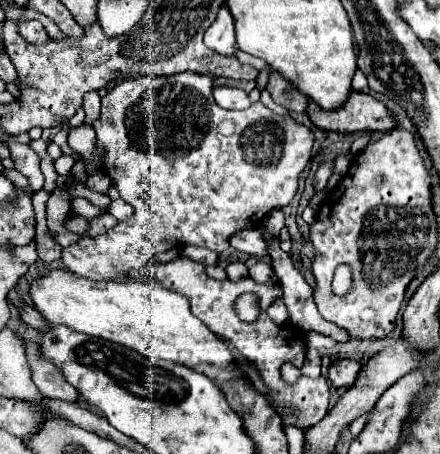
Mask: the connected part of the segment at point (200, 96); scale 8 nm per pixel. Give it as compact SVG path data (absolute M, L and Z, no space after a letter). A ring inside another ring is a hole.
M193 72L169 77L143 75L139 79L121 81L101 99L101 117L93 123L93 128L82 125L70 130L67 143L85 157L89 175L98 170L92 157L97 133L97 143L105 149L103 167L107 169L107 175L119 195L135 209L135 215L131 215L125 223L115 225L95 239L83 237L63 249L61 261L71 273L95 281L117 279L129 269L145 267L153 255L179 245L207 247L221 253L229 247L229 237L233 233L257 227L257 215L261 225L269 211L291 203L297 191L299 173L311 159L311 129L295 123L289 115L275 115L263 103L253 103L245 111L221 109L215 103L212 91L213 79Z

